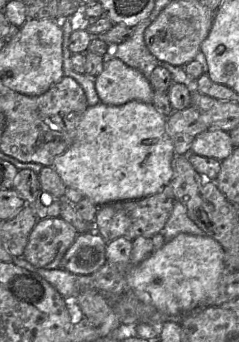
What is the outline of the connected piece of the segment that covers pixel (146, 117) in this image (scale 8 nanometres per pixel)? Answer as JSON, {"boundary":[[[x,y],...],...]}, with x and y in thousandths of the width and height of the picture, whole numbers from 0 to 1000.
{"boundary":[[[544,295],[502,310],[469,310],[418,298],[406,307],[372,310],[331,357],[322,395],[305,421],[264,450],[226,465],[218,488],[234,497],[280,547],[326,556],[351,579],[368,579],[406,602],[490,588],[569,585],[644,570],[711,535],[724,512],[720,465],[728,456],[728,433],[703,392],[695,351],[699,342],[669,333],[640,310],[640,301],[623,304],[586,295]]]}

